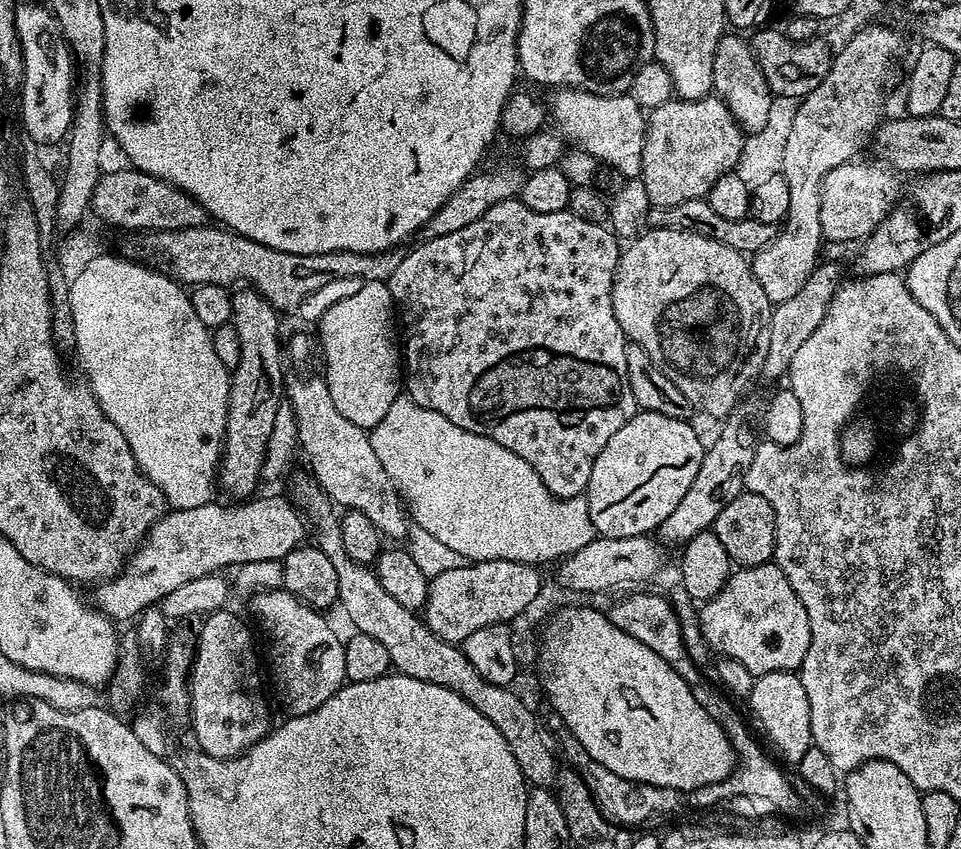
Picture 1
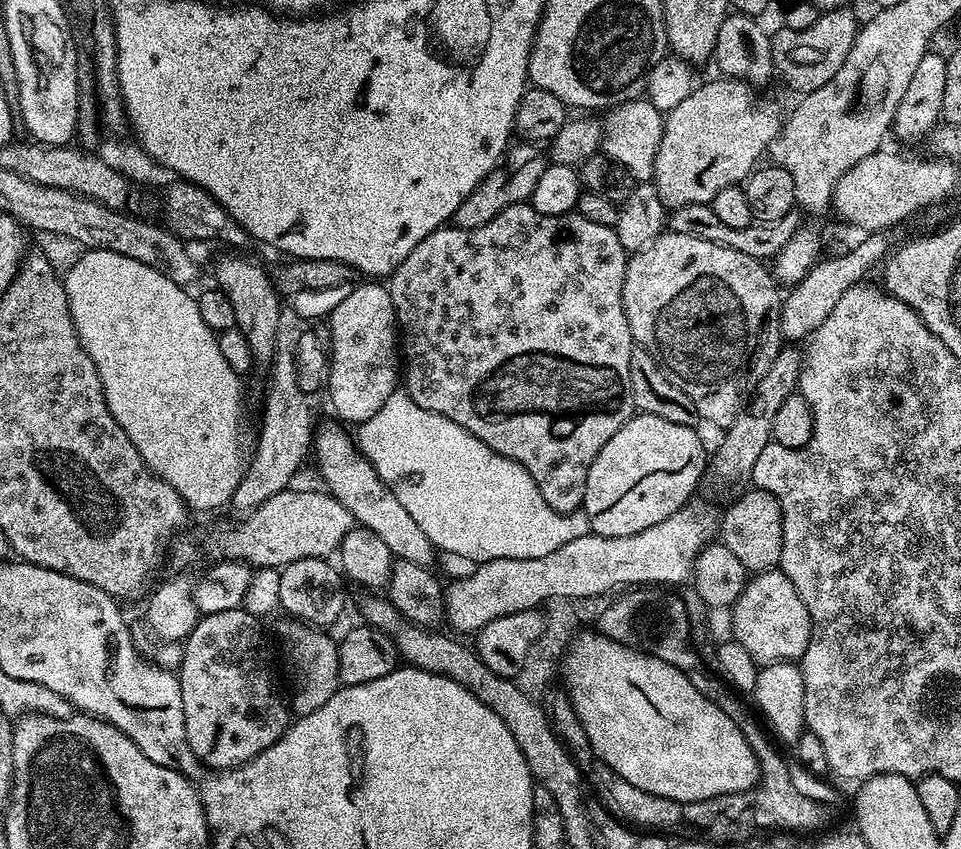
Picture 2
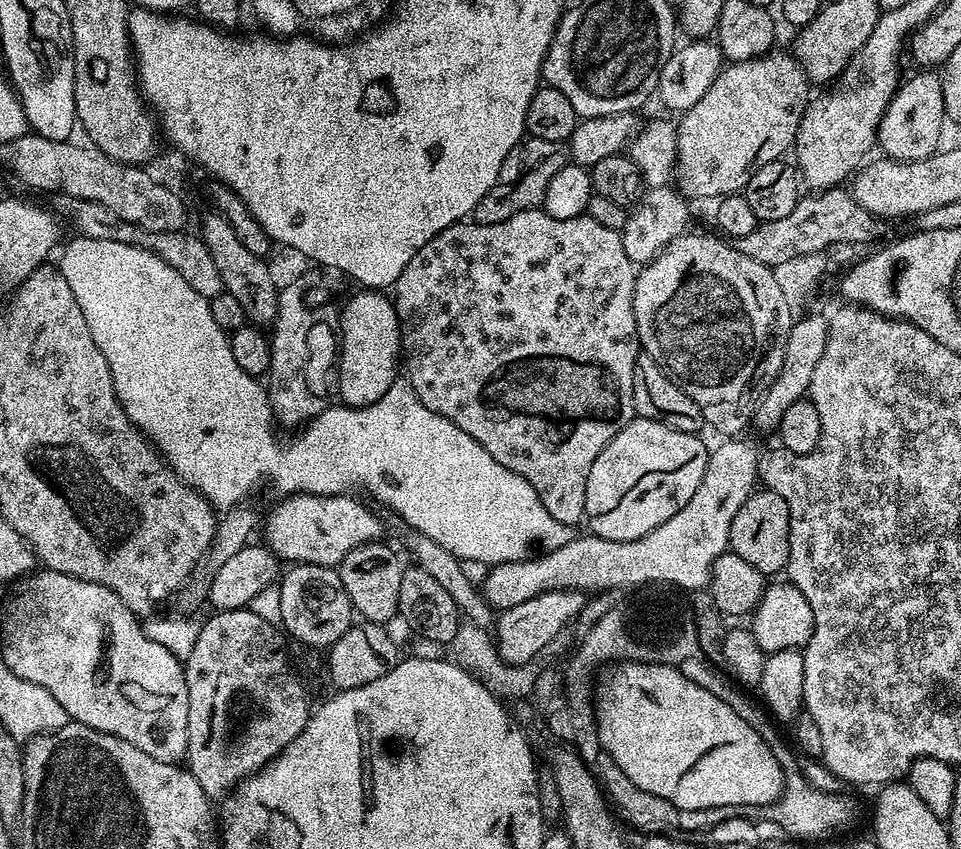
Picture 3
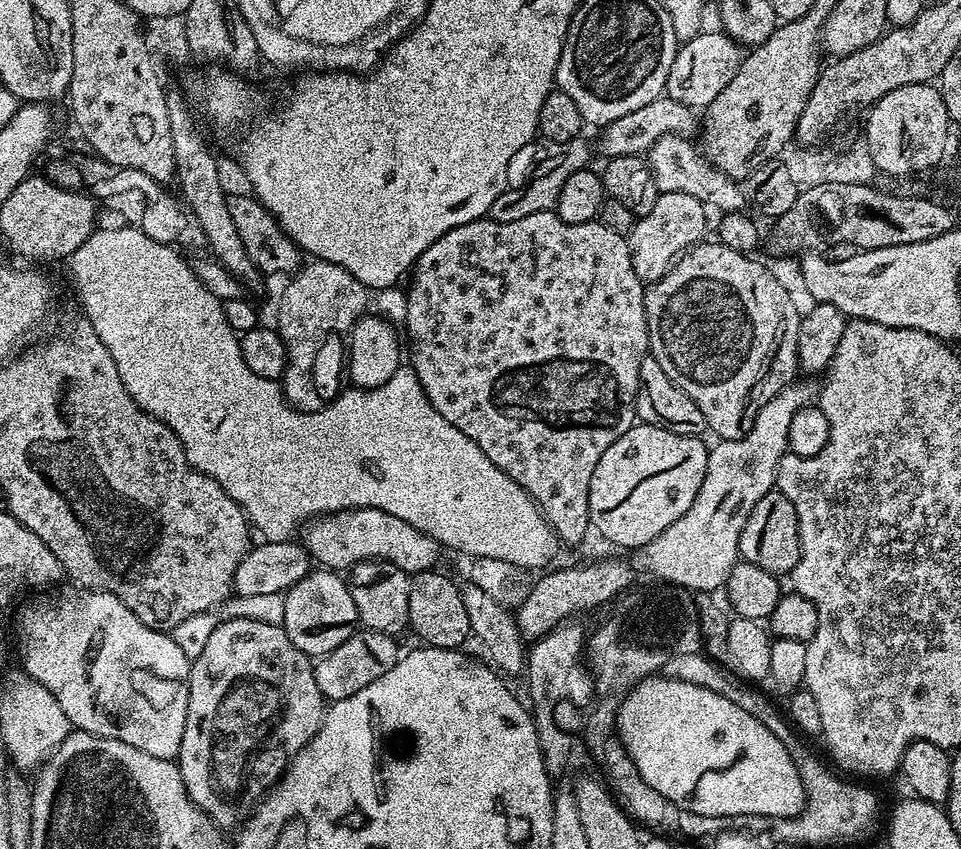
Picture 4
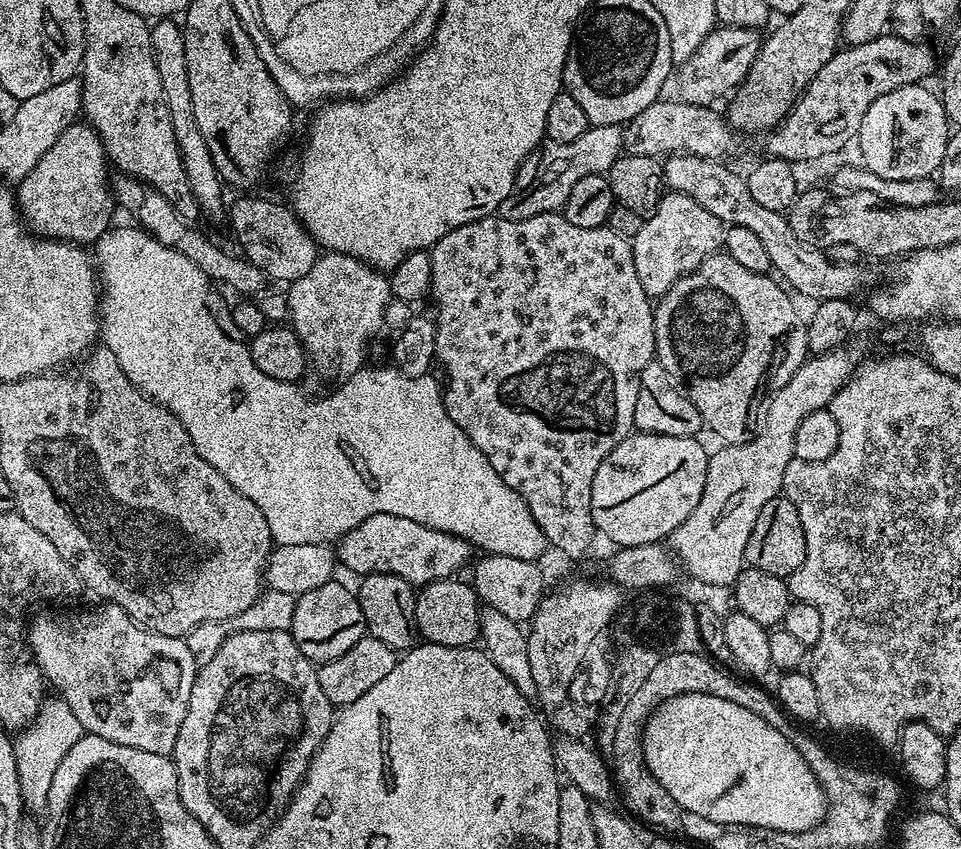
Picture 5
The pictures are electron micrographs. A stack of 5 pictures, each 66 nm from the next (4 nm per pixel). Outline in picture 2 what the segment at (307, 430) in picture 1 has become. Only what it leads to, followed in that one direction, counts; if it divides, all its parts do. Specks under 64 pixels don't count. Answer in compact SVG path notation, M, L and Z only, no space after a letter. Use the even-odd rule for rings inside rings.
M336 426L332 427L331 430L320 431L319 429L313 439L313 449L314 458L316 454L316 458L321 465L320 474L326 482L324 484L325 489L350 510L355 523L358 523L363 528L373 529L374 534L378 535L378 538L390 548L393 557L399 560L414 562L416 565L424 567L431 567L434 564L436 549L433 544L426 537L426 534L423 533L422 528L418 526L414 518L403 509L402 502L399 502L397 496L389 490L388 485L376 472L376 468L361 454L355 439L349 433L347 435Z

